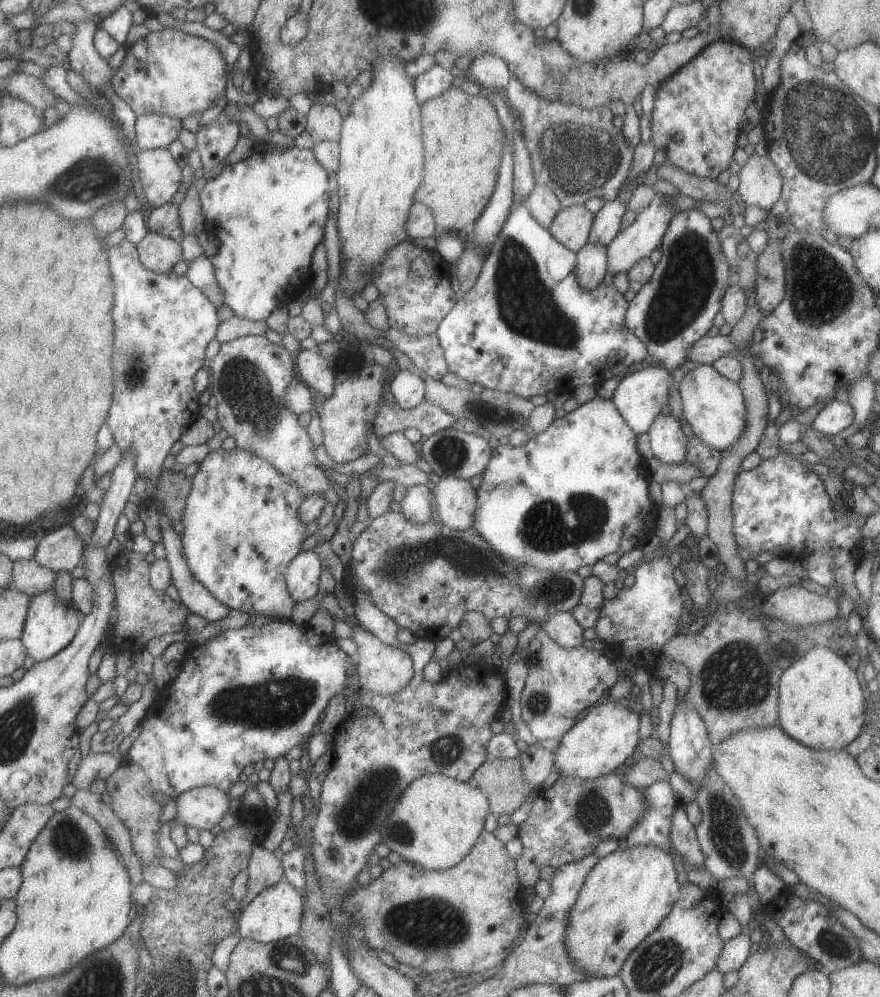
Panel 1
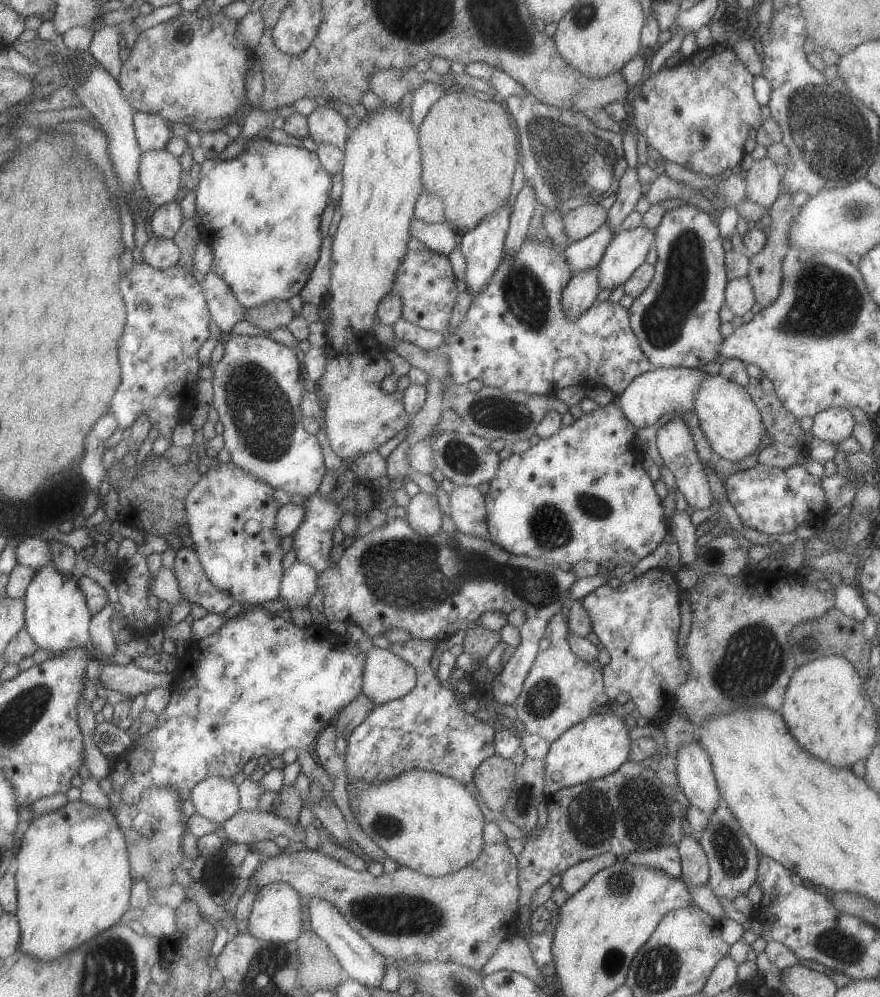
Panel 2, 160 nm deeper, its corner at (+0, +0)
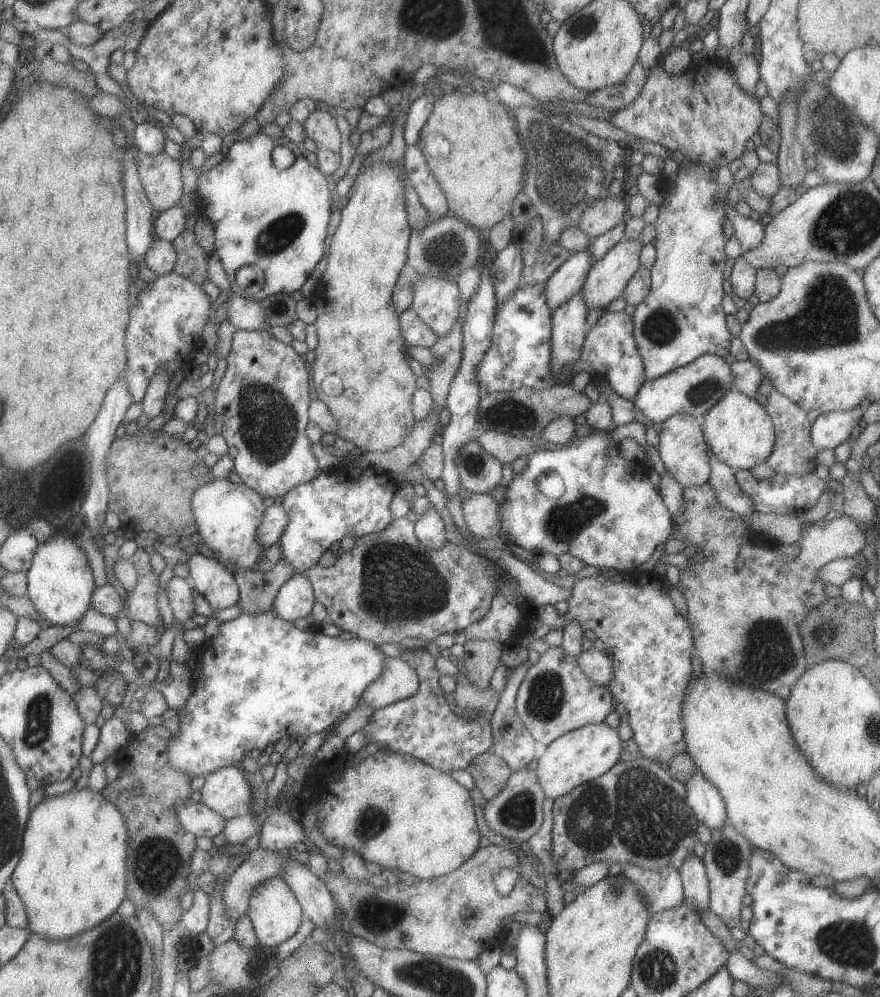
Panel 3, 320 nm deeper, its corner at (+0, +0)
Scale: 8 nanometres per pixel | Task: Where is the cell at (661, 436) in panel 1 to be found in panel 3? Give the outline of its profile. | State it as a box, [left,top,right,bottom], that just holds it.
[658,413,709,487]

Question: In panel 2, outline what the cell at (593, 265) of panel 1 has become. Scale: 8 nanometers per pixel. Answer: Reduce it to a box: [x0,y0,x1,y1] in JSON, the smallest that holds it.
[560,268,599,320]

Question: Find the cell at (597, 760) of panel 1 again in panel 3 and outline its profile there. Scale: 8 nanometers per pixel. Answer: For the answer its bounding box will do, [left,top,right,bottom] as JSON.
[534,723,621,800]

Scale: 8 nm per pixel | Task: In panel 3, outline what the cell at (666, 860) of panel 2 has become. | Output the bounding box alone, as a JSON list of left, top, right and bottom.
[622,864,684,915]

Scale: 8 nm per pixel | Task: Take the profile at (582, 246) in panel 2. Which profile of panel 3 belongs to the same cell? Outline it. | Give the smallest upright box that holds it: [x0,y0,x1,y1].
[543,248,592,314]

